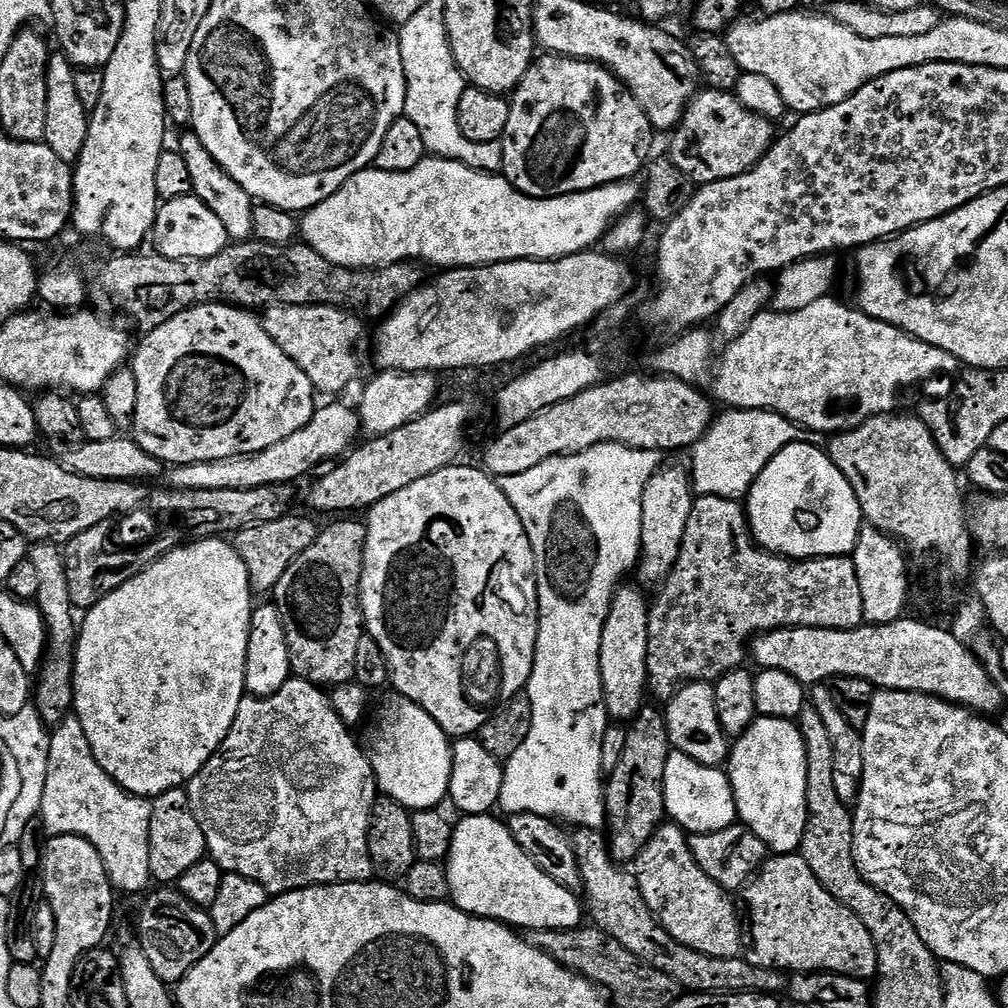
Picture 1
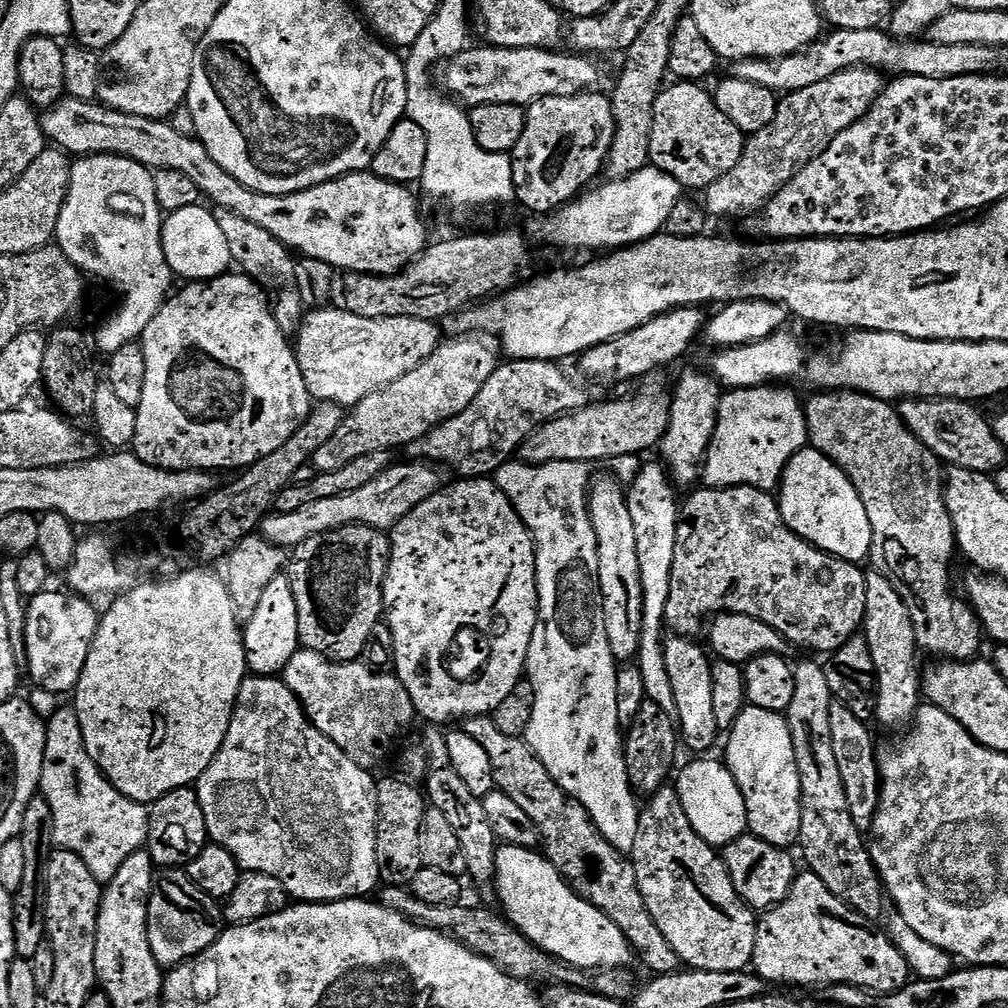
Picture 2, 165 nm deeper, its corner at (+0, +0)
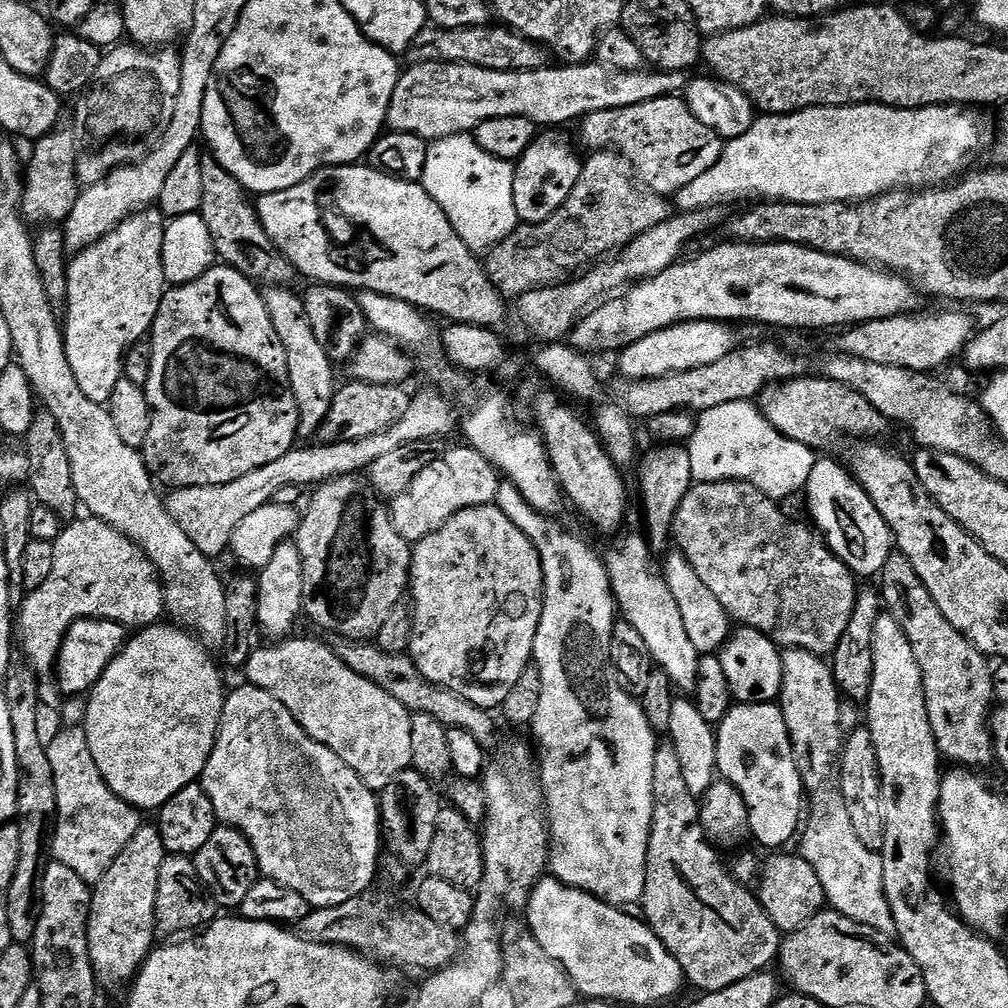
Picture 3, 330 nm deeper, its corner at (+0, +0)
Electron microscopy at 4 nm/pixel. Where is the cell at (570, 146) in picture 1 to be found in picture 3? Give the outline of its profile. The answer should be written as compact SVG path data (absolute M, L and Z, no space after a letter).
M548 130L537 135L536 141L515 161L514 204L521 221L525 224L546 222L570 198L574 186L580 177L582 156L568 145L564 136L555 136Z

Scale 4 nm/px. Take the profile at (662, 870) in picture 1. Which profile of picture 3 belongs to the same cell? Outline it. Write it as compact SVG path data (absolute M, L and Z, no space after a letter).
M661 743L656 750L654 758L654 818L652 819L652 833L650 834L650 846L648 847L648 865L646 866L646 890L644 891L644 899L642 901L643 919L646 921L652 933L656 935L664 948L670 950L670 954L682 966L684 971L685 981L689 985L692 984L696 988L700 988L701 993L717 992L726 986L734 986L734 982L742 982L742 978L752 976L756 972L763 972L769 967L768 964L777 959L780 955L780 946L782 943L782 933L776 924L768 915L766 910L761 906L759 899L755 895L752 896L745 885L739 884L736 877L731 871L720 861L721 853L717 851L711 843L709 843L708 835L704 833L704 827L700 821L700 806L701 801L694 794L690 794L690 786L686 786L686 774L682 774L683 762L680 761L680 756L677 754L675 747L671 743Z

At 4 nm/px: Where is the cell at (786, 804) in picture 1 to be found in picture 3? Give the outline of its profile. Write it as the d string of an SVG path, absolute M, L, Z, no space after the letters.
M775 703L771 704L736 704L735 706L729 707L728 711L724 713L723 720L719 721L718 727L715 729L716 733L716 766L719 775L723 779L727 780L728 783L733 784L742 794L742 798L746 802L748 807L748 817L750 818L750 826L752 827L751 839L757 840L764 848L772 848L768 850L780 850L783 844L788 844L797 839L798 833L802 828L802 817L806 812L806 804L804 808L804 780L800 777L800 764L796 761L796 752L794 747L794 741L790 731L790 726L784 720L784 713Z

